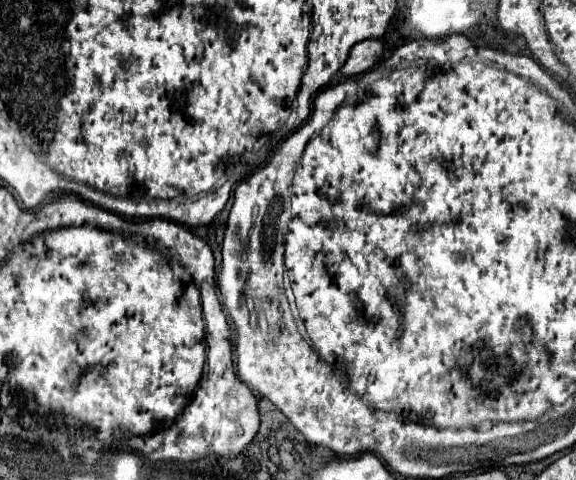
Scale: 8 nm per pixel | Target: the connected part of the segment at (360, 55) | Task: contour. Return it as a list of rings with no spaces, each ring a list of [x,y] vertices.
[[[366,39],[352,47],[346,63],[340,67],[344,77],[356,77],[372,69],[382,59],[382,43],[378,39]]]

